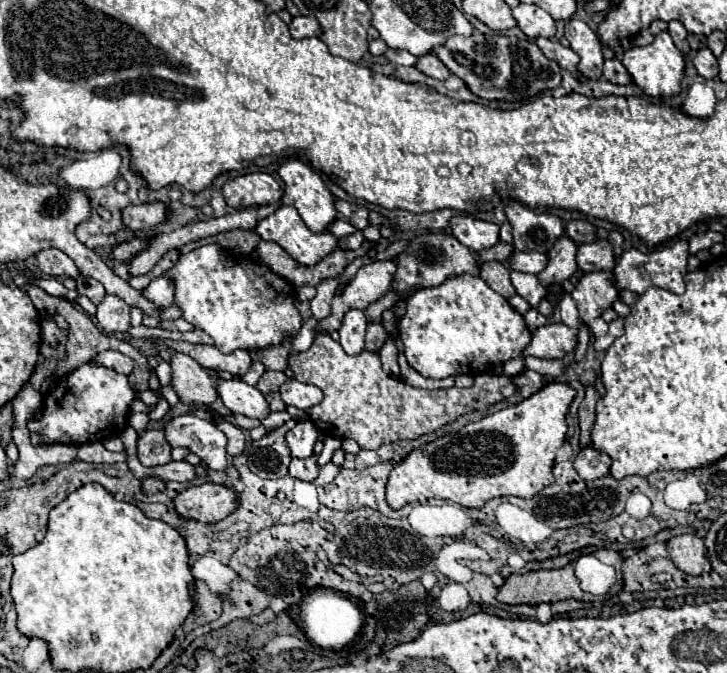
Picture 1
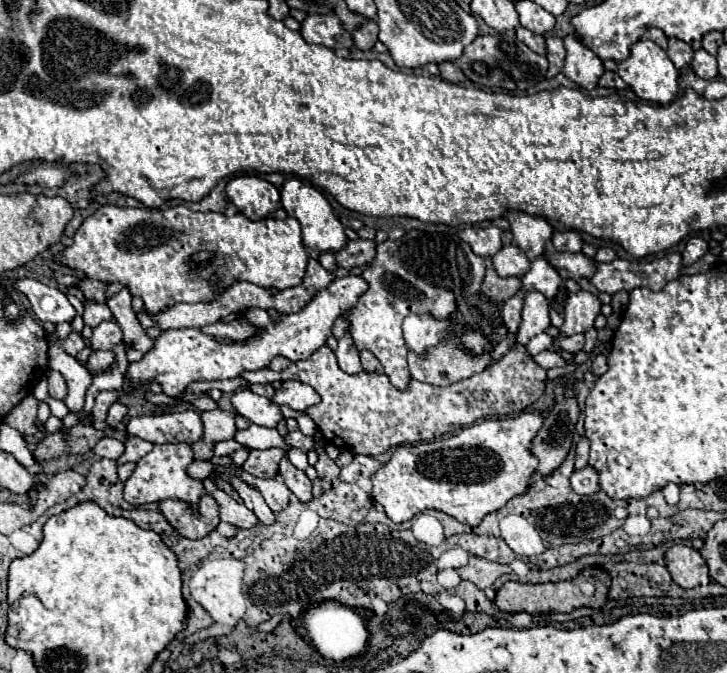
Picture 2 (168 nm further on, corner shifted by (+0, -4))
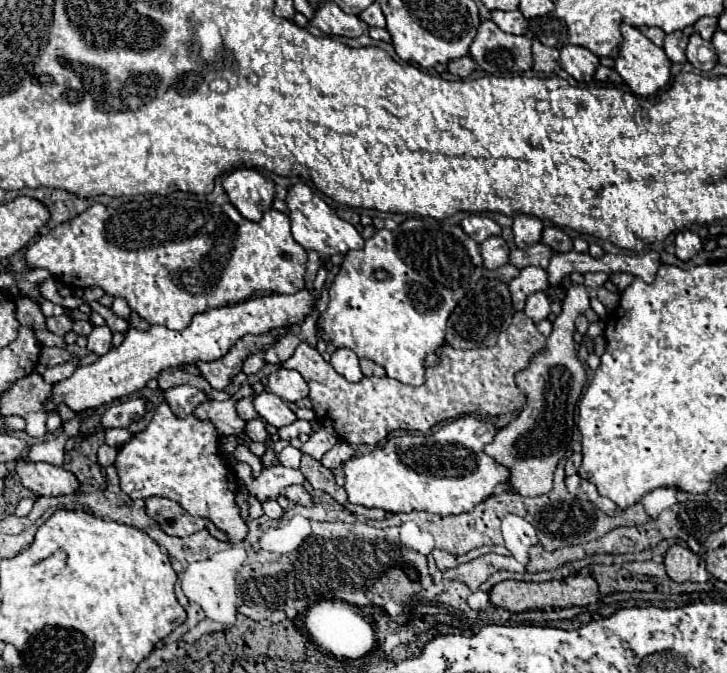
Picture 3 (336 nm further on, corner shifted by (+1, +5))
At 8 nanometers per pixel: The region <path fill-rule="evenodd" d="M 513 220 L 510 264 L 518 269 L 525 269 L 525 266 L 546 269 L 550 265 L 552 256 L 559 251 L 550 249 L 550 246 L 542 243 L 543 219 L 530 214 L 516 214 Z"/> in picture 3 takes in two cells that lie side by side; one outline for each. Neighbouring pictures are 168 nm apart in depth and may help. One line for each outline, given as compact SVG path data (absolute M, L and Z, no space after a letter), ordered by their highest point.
M516 214L513 216L513 246L522 250L541 242L543 232L543 219L530 214Z
M536 242L533 246L527 246L522 250L512 246L510 251L510 264L518 269L525 269L525 266L537 266L546 269L550 265L552 256L559 251L550 249L550 246L541 242Z

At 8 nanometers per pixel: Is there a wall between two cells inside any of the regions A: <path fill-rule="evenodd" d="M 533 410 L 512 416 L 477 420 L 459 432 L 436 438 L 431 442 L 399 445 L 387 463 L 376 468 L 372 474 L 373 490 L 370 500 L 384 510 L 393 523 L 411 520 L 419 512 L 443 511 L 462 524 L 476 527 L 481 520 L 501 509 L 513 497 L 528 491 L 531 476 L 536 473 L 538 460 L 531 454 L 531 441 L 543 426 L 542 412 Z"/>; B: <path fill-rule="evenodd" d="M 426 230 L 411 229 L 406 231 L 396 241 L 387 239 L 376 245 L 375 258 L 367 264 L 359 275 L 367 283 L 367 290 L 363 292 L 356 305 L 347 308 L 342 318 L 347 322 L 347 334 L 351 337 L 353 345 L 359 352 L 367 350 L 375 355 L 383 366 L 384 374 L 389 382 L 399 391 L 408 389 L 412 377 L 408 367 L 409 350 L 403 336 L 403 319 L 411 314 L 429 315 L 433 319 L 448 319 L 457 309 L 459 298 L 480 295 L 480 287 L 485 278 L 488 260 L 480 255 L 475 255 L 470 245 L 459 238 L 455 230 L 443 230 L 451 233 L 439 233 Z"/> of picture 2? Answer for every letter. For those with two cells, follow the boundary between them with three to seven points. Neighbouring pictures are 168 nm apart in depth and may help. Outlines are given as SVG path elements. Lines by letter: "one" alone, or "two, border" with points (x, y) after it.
A: one
B: one

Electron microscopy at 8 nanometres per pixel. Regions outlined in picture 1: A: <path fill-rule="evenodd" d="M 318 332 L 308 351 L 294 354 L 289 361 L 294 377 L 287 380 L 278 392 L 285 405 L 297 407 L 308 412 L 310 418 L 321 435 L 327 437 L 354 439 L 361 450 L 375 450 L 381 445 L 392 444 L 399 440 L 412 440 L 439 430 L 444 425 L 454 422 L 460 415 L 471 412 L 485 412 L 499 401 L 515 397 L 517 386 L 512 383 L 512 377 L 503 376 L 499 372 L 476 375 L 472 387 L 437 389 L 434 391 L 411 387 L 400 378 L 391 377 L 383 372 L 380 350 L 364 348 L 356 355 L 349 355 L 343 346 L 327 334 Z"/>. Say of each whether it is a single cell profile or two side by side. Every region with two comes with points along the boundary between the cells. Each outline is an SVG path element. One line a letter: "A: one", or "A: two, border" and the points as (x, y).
A: two, border (294, 377), (301, 382), (314, 384), (322, 393), (320, 401), (308, 411)

